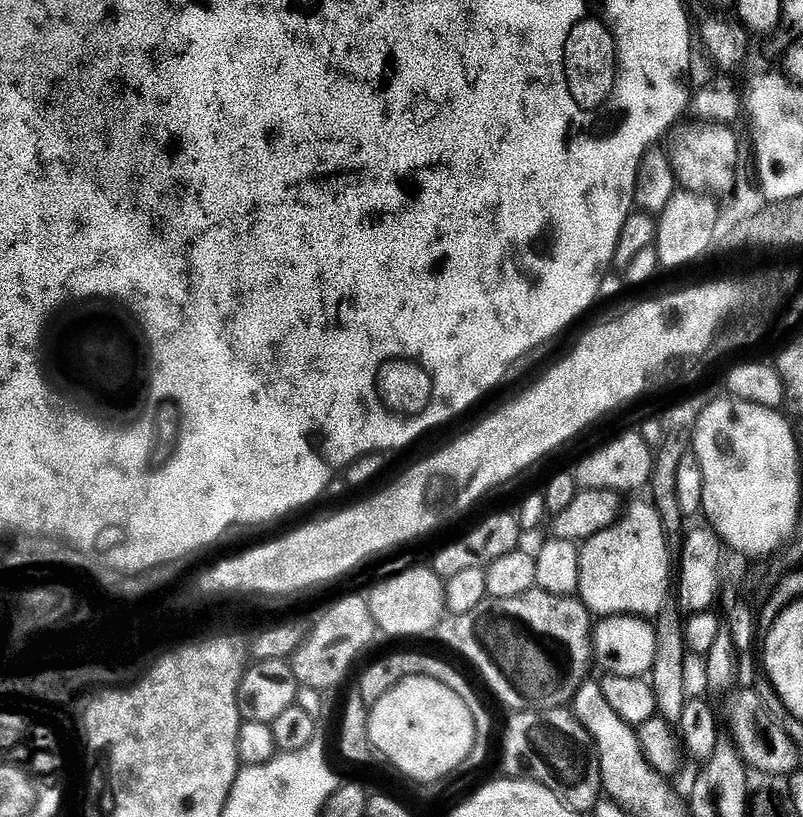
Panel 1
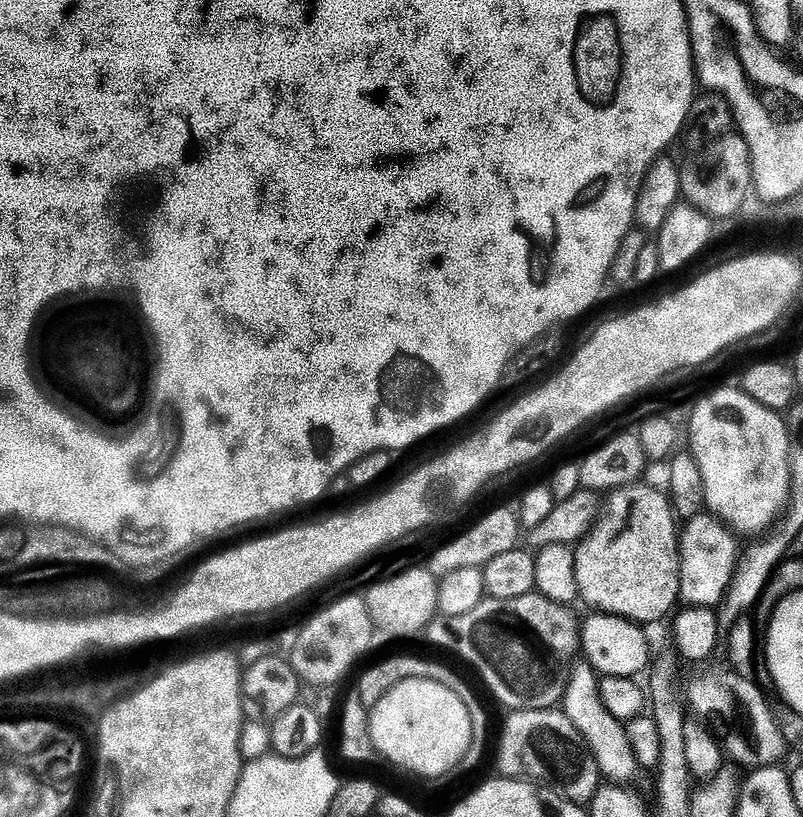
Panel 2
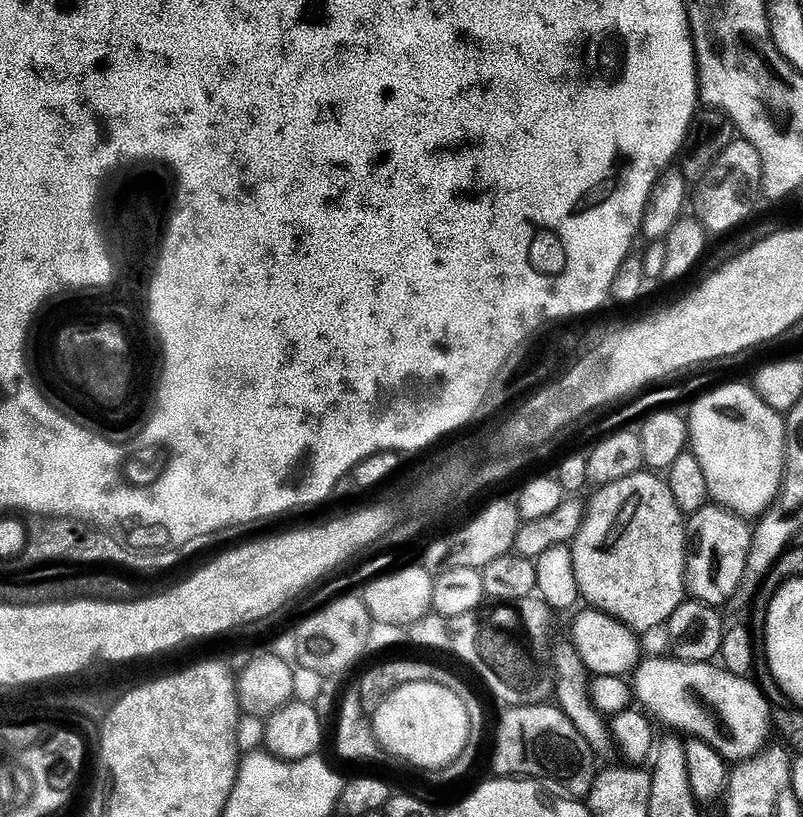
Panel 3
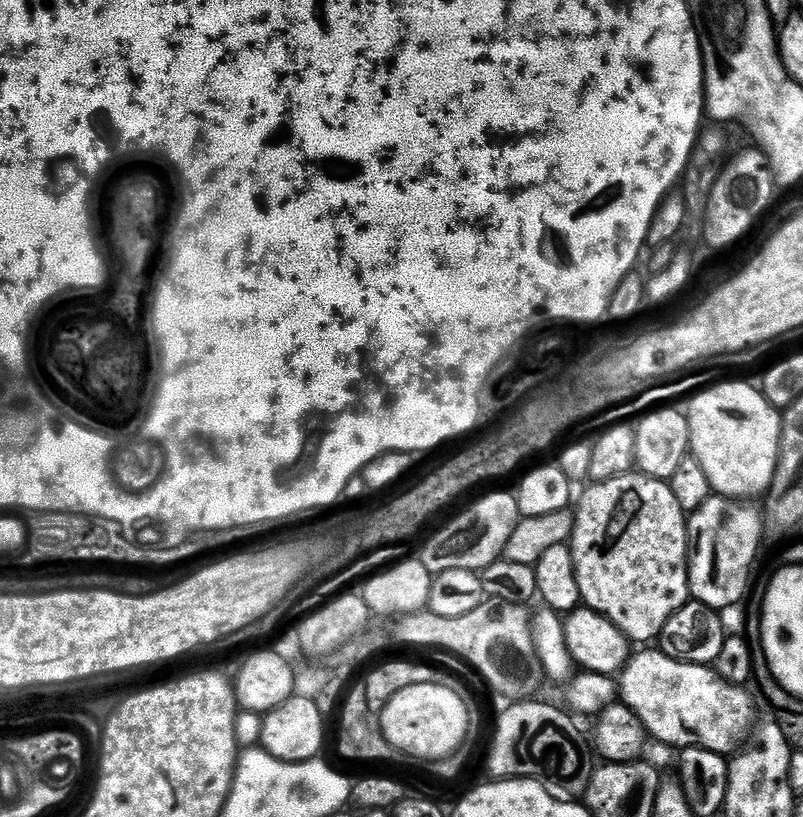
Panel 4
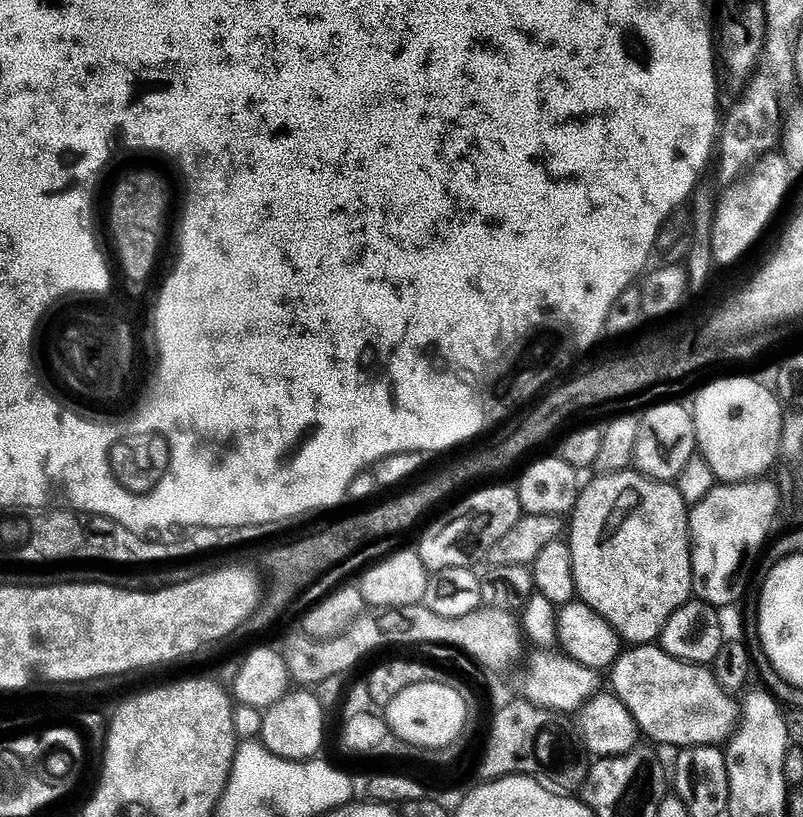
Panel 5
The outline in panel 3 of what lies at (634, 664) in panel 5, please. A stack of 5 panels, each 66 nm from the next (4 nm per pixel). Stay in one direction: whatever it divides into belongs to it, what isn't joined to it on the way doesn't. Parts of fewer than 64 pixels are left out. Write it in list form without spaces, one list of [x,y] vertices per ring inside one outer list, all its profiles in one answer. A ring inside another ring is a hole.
[[[675,658],[667,659],[645,659],[638,668],[640,677],[634,680],[639,703],[641,700],[645,704],[643,707],[653,717],[661,716],[666,723],[681,728],[681,730],[676,730],[683,733],[685,737],[697,736],[706,741],[718,755],[728,762],[751,760],[752,757],[760,755],[756,748],[763,752],[769,747],[768,735],[773,735],[774,732],[772,709],[759,684],[752,680],[749,680],[747,684],[740,684],[740,678],[732,680],[734,676],[732,673],[729,676],[720,676],[720,666],[712,662],[685,664],[684,661]],[[684,680],[688,680],[692,688],[700,688],[700,684],[712,684],[712,680],[716,680],[716,704],[720,704],[720,716],[724,716],[724,720],[719,719],[718,724],[712,724],[712,720],[704,716],[704,705],[696,703],[696,700],[692,700],[692,696],[688,696],[688,688],[680,688]],[[672,684],[676,684],[676,688],[672,688]]]

